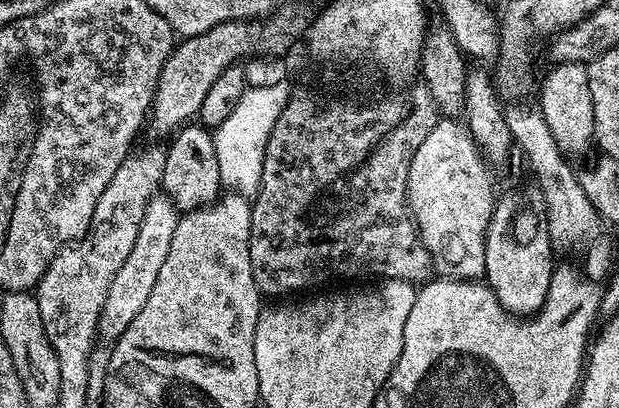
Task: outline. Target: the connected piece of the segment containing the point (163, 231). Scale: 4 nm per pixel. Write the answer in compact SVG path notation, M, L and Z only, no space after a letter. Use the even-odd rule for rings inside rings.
M164 193L154 195L147 205L147 213L143 213L143 222L139 225L139 234L135 237L135 246L127 261L115 273L115 281L111 281L111 289L107 289L107 301L103 303L103 313L97 326L98 336L116 337L135 321L139 309L147 305L147 297L151 297L151 289L155 285L155 277L159 277L159 269L171 249L171 237L175 237L175 225L179 218L179 210L173 200Z

